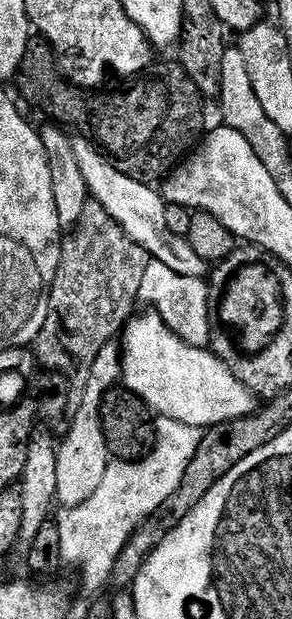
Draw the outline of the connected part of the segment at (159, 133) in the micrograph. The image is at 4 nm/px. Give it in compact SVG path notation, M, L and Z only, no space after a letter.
M31 45L28 48L24 55L22 70L17 76L17 84L19 83L19 91L23 94L24 101L40 107L49 118L56 119L56 121L51 121L62 125L68 132L76 131L73 133L78 138L91 143L114 169L138 181L154 181L153 179L159 178L162 180L172 170L176 162L174 159L183 150L186 152L192 146L191 134L199 127L201 96L195 89L194 81L184 73L182 67L172 65L164 71L152 70L128 82L131 84L121 88L120 91L99 91L103 89L77 87L74 83L64 79L51 49L45 45L42 46Z

